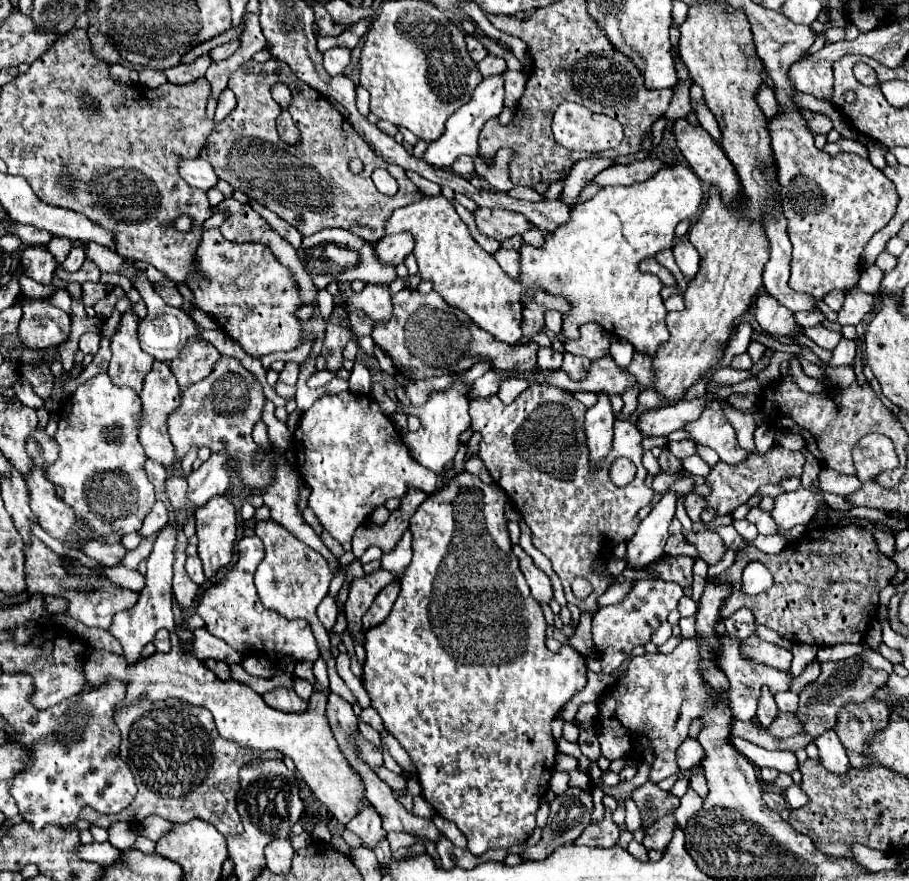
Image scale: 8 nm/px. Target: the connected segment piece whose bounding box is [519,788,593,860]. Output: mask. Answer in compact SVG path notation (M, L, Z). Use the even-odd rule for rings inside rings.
M569 788L549 804L549 818L541 840L535 846L525 848L519 856L523 860L543 860L557 848L573 844L575 838L579 838L581 832L589 826L591 810L591 794Z

